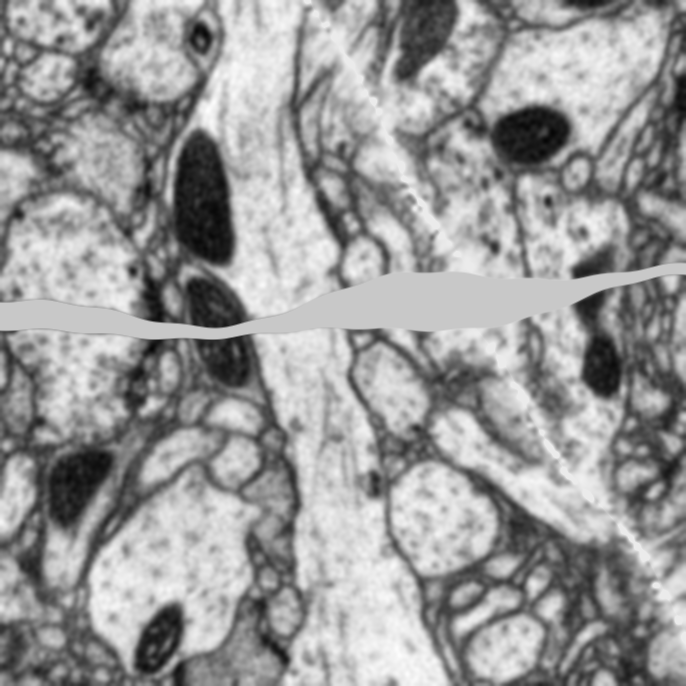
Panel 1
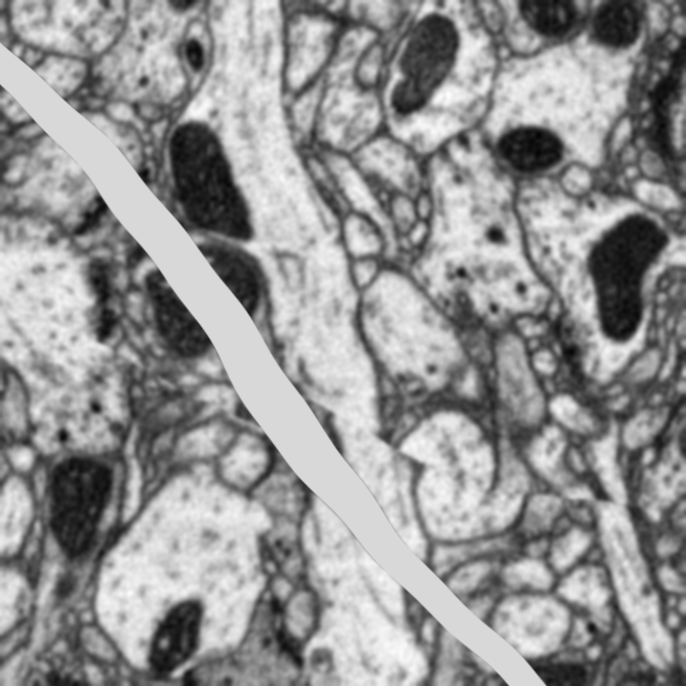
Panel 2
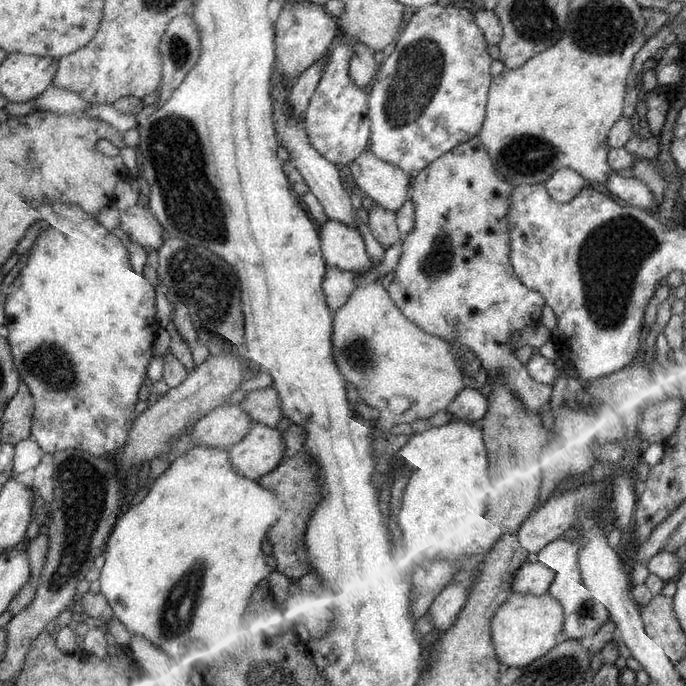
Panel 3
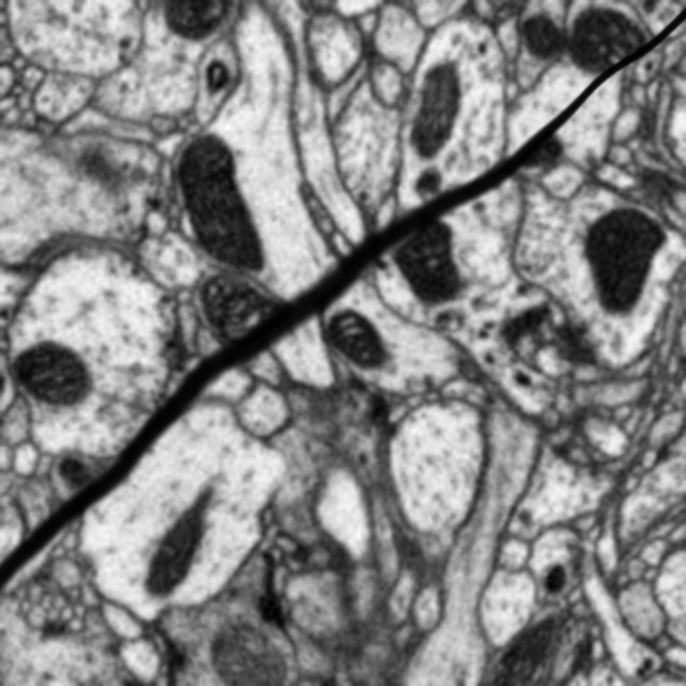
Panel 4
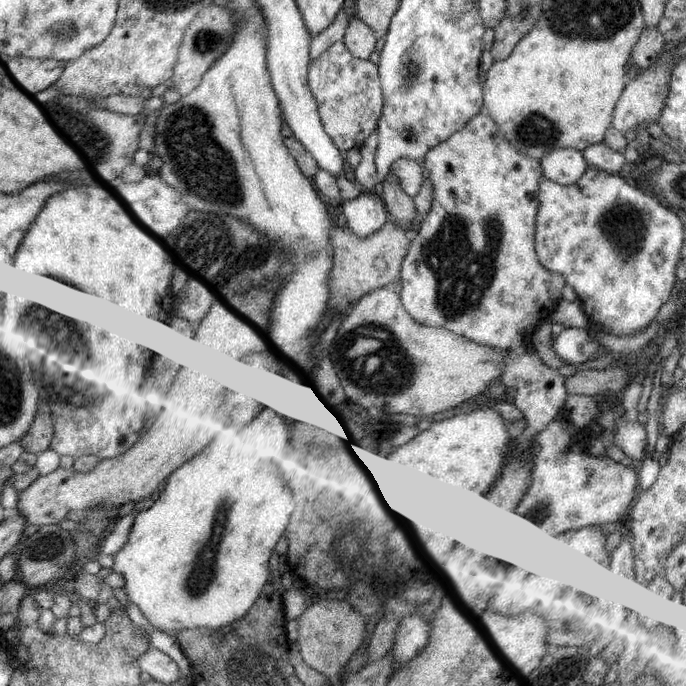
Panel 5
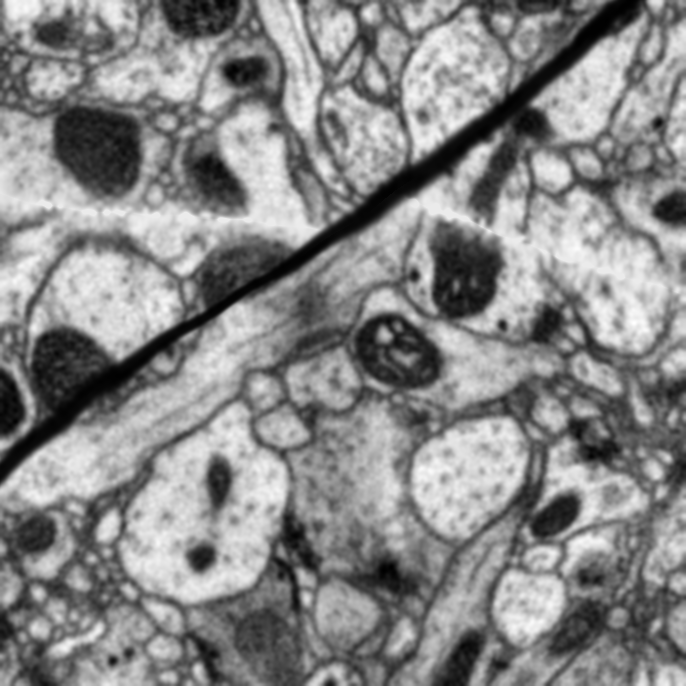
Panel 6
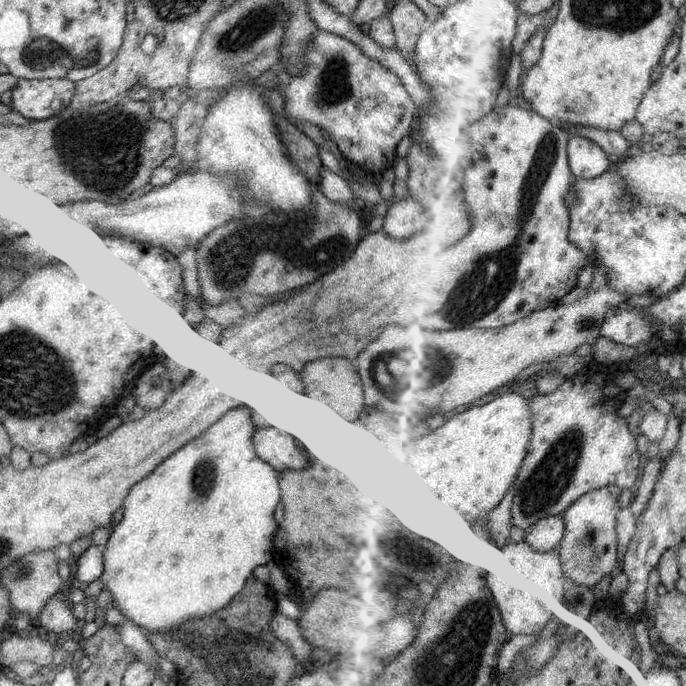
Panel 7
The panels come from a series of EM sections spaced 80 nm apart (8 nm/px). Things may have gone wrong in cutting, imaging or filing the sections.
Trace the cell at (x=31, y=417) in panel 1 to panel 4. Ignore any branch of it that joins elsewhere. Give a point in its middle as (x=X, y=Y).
(x=15, y=430)

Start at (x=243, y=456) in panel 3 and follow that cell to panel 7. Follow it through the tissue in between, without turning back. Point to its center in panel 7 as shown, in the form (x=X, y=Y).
(x=279, y=448)

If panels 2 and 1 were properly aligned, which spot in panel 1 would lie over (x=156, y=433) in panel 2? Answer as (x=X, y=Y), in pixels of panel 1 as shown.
(x=158, y=428)

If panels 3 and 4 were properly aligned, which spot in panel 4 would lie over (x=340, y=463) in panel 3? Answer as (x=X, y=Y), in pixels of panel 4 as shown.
(x=328, y=420)

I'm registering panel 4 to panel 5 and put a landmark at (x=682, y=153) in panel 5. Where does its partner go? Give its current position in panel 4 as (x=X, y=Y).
(x=684, y=168)

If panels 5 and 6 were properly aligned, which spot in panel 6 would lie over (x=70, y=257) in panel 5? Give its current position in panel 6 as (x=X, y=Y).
(x=82, y=313)

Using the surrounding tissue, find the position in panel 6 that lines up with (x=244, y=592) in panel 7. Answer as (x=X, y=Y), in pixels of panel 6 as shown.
(x=266, y=567)

